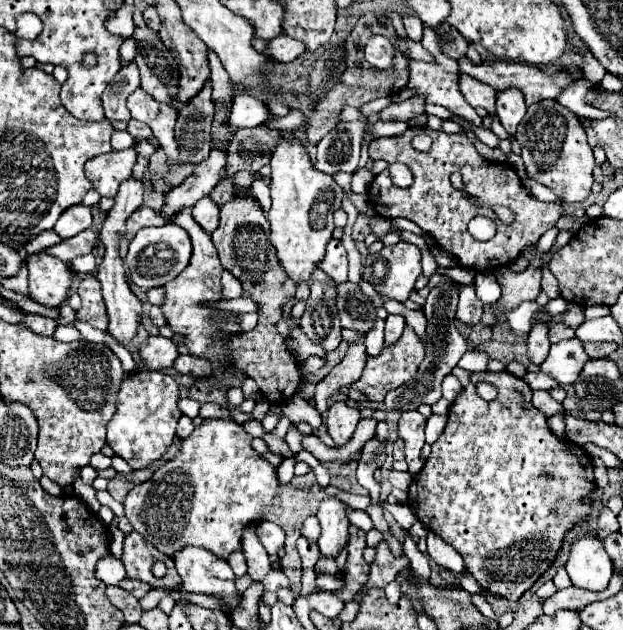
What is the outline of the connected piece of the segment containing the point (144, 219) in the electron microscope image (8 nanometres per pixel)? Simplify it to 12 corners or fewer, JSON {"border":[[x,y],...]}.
{"border":[[151,208],[135,210],[125,224],[131,242],[145,226],[163,226],[165,220]]}

